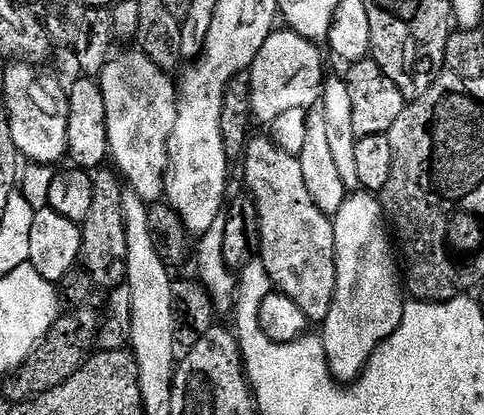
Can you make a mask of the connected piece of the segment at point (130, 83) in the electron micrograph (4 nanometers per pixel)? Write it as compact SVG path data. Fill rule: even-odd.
M125 50L122 54L114 53L110 60L99 74L99 81L101 83L101 91L105 100L105 107L107 108L107 128L109 129L109 154L114 158L116 169L122 175L127 176L130 170L141 170L140 176L135 174L127 178L128 185L140 195L138 196L142 201L149 204L157 204L162 201L161 193L165 190L165 182L167 186L167 171L171 166L171 143L173 142L173 133L175 132L175 124L177 123L177 116L179 113L179 86L173 83L173 78L152 58L149 54L144 54L141 50Z

